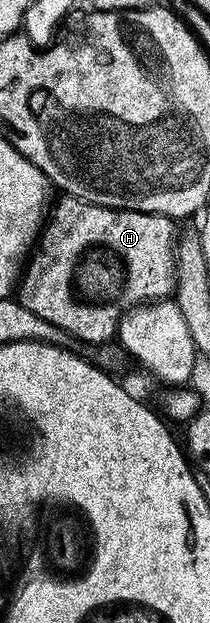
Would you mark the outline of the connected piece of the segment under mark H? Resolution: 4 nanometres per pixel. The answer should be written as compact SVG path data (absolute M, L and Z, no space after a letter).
M61 195L59 199L51 209L18 281L18 299L26 310L58 326L69 337L77 336L88 344L104 344L119 333L120 320L125 312L145 302L173 295L176 286L177 225L172 217L153 212L107 208L66 195Z

